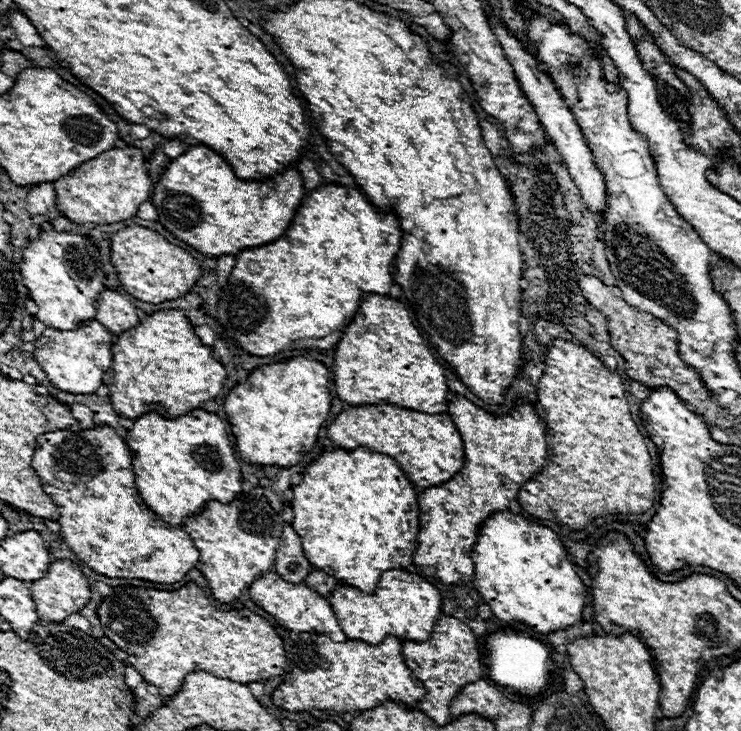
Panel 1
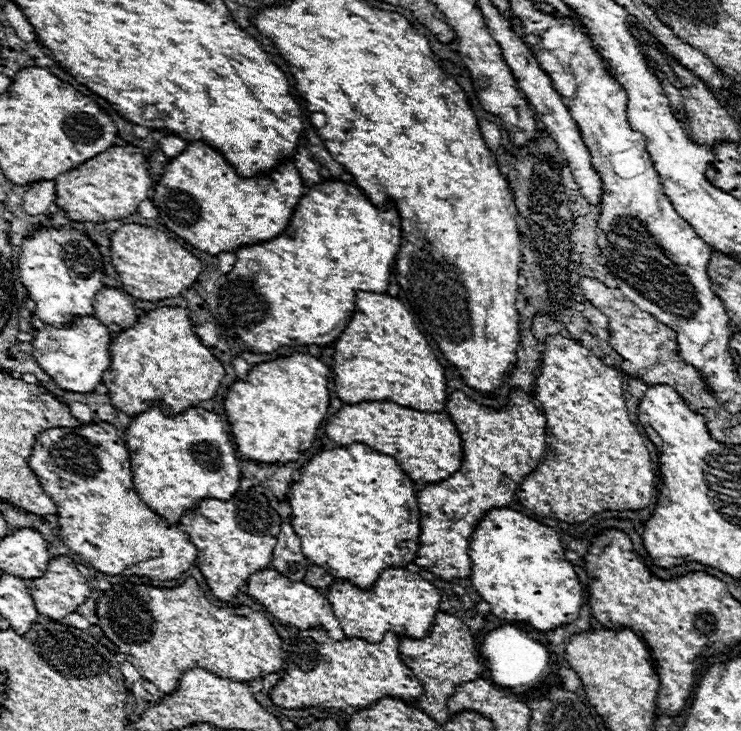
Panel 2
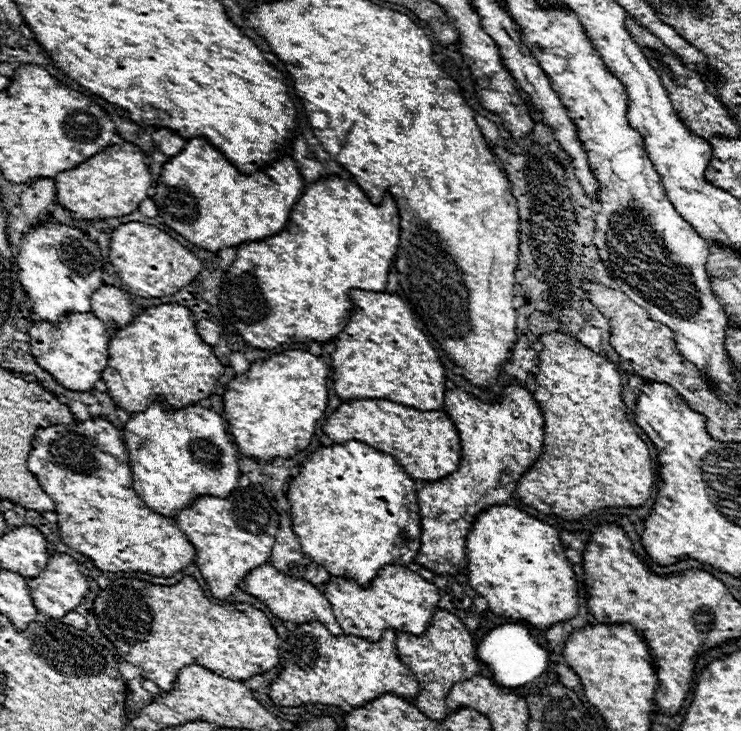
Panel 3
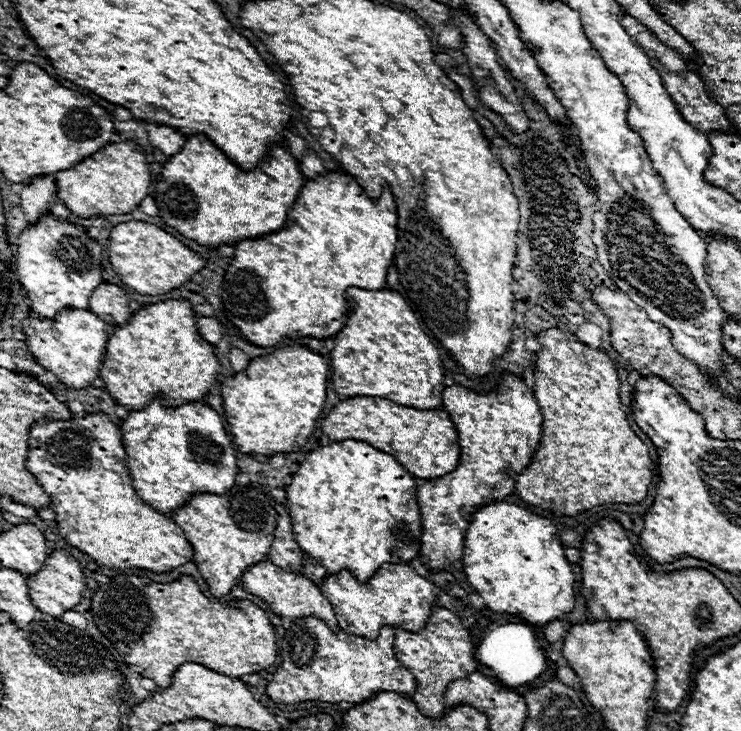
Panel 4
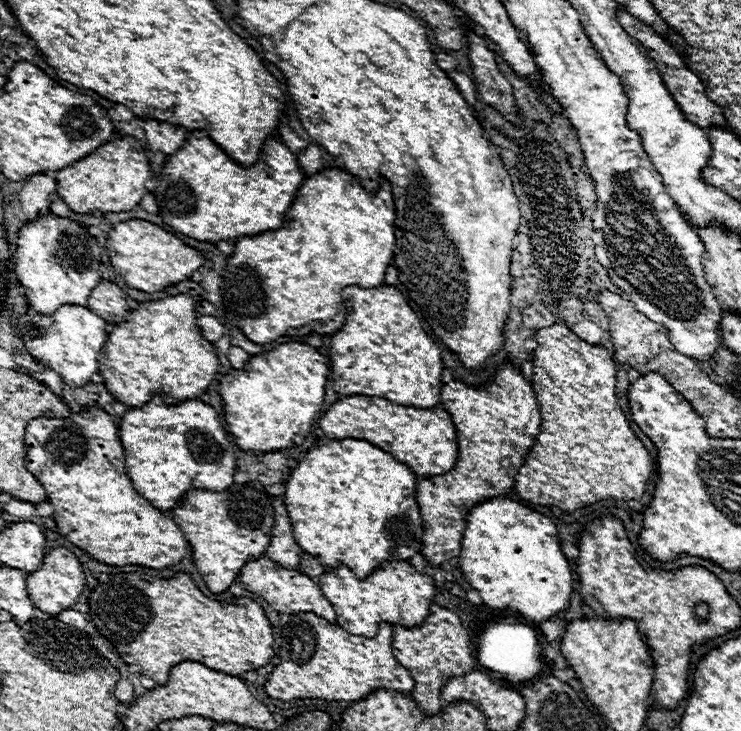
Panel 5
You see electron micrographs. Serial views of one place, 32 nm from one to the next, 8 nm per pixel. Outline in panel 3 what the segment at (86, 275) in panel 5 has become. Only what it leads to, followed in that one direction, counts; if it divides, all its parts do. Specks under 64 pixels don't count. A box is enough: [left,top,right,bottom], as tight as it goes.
[18,218,102,322]

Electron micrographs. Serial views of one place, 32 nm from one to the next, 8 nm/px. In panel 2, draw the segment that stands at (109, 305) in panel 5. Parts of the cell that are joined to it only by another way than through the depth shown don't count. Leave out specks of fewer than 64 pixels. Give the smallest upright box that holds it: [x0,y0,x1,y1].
[94,286,136,332]

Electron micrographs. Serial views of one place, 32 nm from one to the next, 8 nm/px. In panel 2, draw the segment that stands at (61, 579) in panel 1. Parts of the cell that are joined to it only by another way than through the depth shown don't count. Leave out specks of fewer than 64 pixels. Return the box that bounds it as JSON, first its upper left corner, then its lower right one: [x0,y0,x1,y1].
[28,556,90,622]

